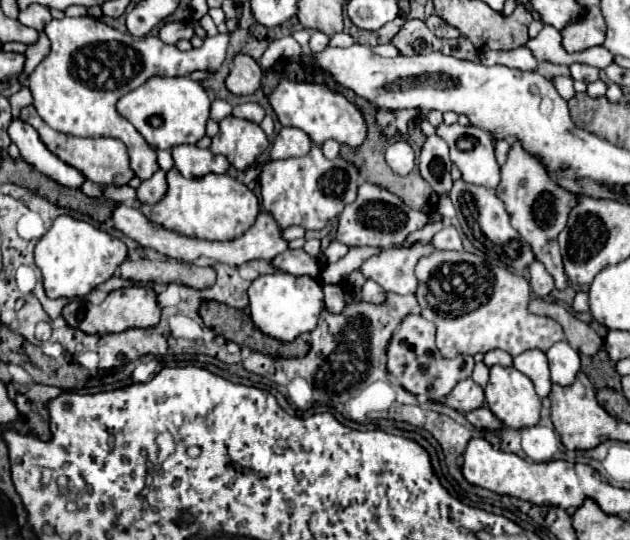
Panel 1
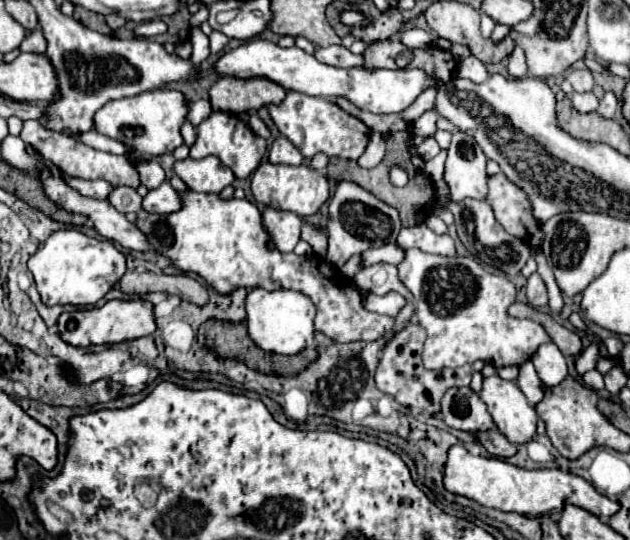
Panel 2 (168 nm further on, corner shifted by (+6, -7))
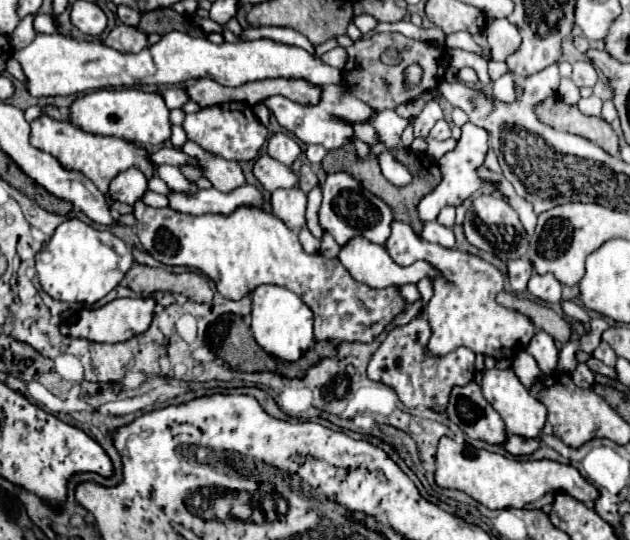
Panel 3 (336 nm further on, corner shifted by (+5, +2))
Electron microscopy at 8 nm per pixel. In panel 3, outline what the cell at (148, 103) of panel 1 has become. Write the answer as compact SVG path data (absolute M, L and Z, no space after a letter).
M96 90L88 92L82 98L76 98L68 108L68 120L76 128L100 134L100 136L116 136L128 142L136 142L142 146L156 146L170 138L170 110L164 104L164 98L158 92L140 92L140 90Z

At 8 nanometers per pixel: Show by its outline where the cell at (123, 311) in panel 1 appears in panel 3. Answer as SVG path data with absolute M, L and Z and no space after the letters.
M152 296L148 298L120 298L120 300L112 300L110 304L102 306L102 308L70 308L66 312L62 312L62 324L60 324L60 332L64 336L74 336L74 338L86 338L92 342L108 342L108 344L116 344L116 342L126 342L136 334L142 334L144 330L148 330L152 316L154 316L154 306L156 300Z

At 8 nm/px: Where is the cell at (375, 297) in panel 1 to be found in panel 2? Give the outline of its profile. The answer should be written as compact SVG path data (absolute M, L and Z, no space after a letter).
M389 293L389 295L365 295L363 297L363 307L367 311L373 311L373 313L383 313L383 315L389 315L389 317L395 317L399 313L399 309L405 305L405 299L397 293Z

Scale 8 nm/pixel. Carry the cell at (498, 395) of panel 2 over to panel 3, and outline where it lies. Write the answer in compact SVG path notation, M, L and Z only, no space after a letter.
M486 370L482 376L482 394L492 404L492 408L502 416L506 430L510 434L518 434L524 438L536 438L542 434L542 428L546 424L546 406L540 404L530 392L522 386L522 382L516 378L514 370Z

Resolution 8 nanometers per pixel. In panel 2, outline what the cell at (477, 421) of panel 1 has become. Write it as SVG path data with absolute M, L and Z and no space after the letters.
M489 429L489 431L479 431L477 439L481 441L481 445L495 457L511 457L517 453L517 447L513 443L509 443L497 429Z

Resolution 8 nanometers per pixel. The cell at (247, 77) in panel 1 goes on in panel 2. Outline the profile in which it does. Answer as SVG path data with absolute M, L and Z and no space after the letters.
M221 77L209 91L213 111L245 113L285 99L285 89L265 77Z

